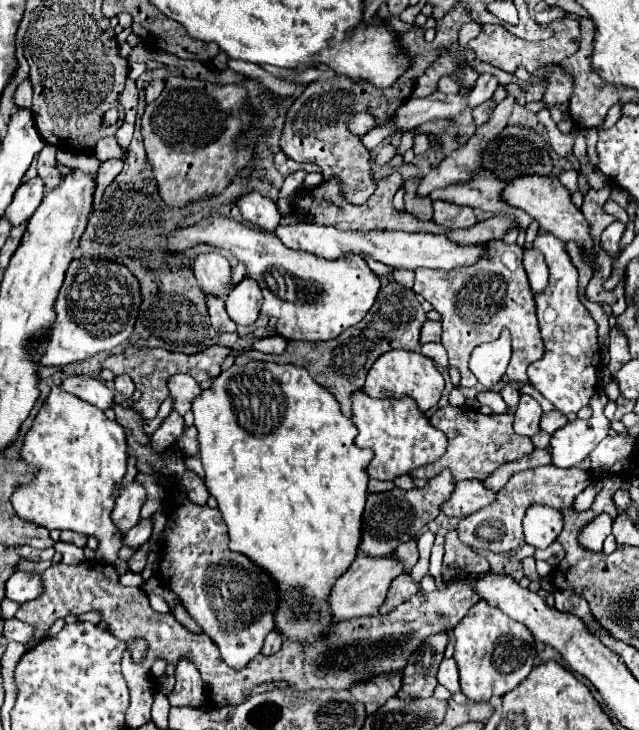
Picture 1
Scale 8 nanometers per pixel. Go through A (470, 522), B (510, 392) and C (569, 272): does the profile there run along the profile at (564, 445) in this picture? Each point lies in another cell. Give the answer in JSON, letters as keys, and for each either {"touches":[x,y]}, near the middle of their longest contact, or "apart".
{"A":{"touches":[563,467]},"B":"apart","C":{"touches":[592,395]}}

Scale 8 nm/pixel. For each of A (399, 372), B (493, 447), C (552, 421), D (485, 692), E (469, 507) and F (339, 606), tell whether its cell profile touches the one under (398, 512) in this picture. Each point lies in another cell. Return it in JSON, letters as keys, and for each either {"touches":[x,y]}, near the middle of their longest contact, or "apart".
{"A":"apart","B":{"touches":[442,470]},"C":"apart","D":"apart","E":{"touches":[448,497]},"F":{"touches":[374,555]}}

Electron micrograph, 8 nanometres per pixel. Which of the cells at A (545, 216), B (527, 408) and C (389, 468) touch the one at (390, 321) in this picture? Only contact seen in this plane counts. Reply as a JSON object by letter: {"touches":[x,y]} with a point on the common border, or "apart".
{"A":"apart","B":"apart","C":{"touches":[351,402]}}

